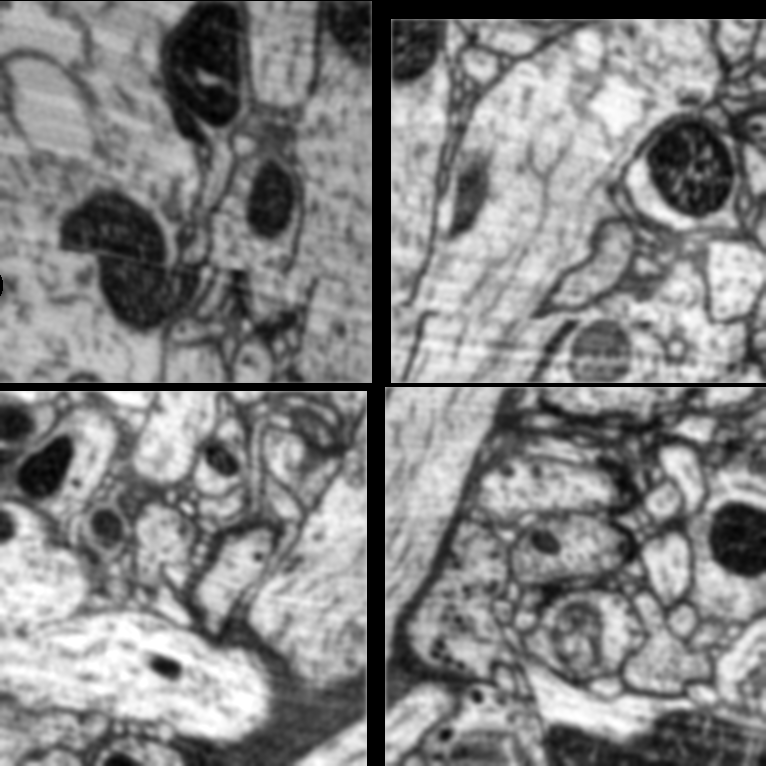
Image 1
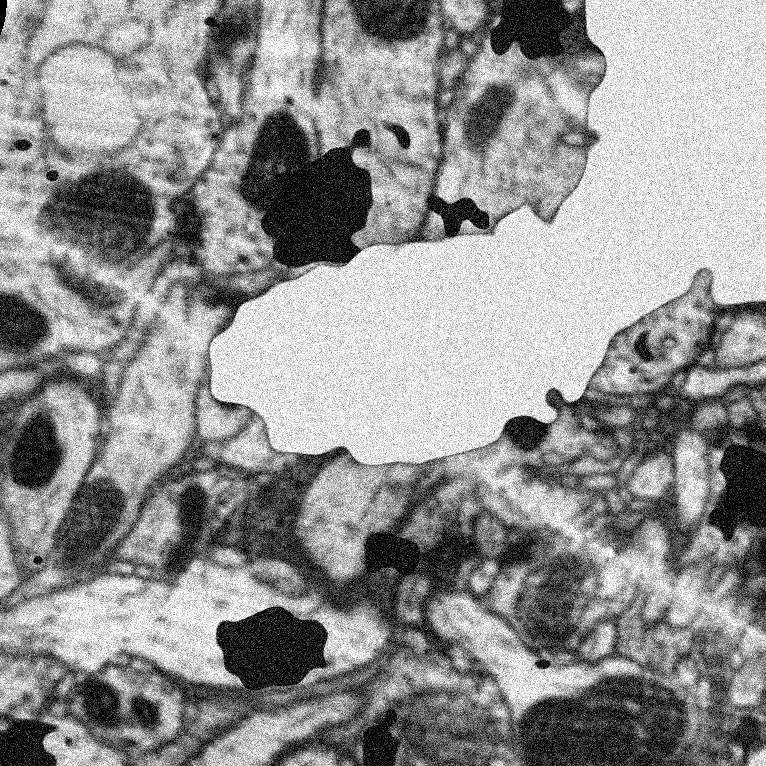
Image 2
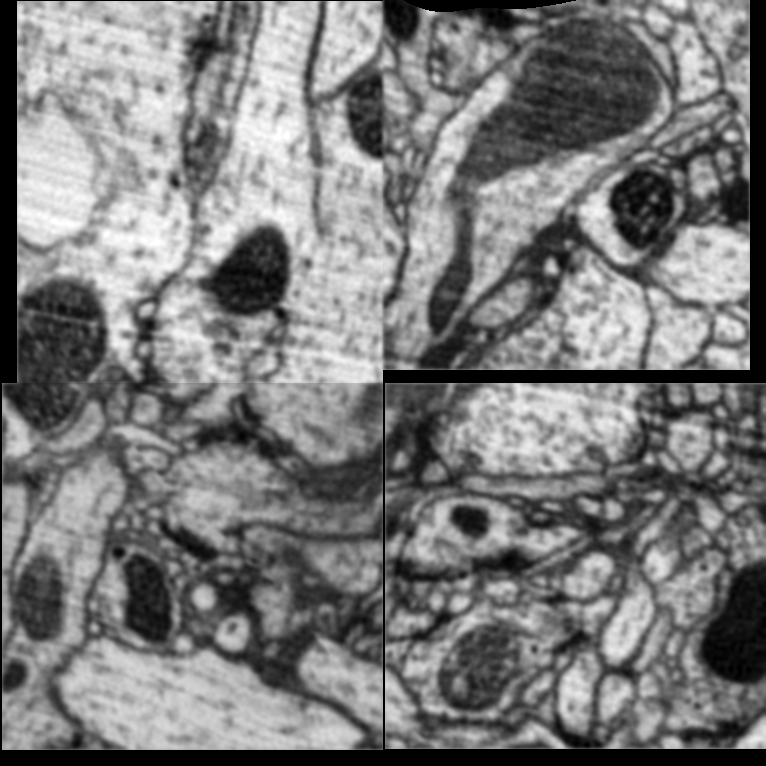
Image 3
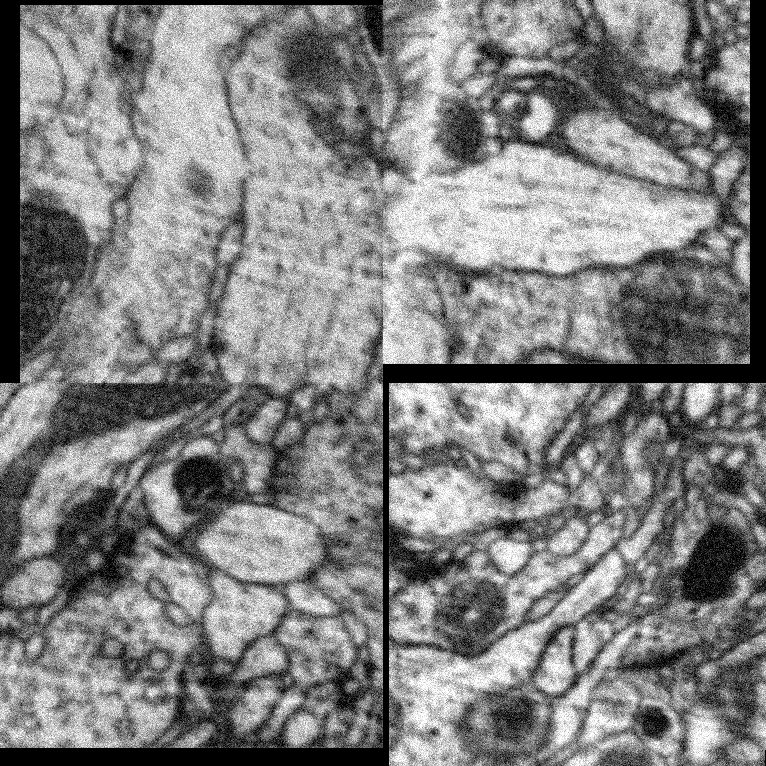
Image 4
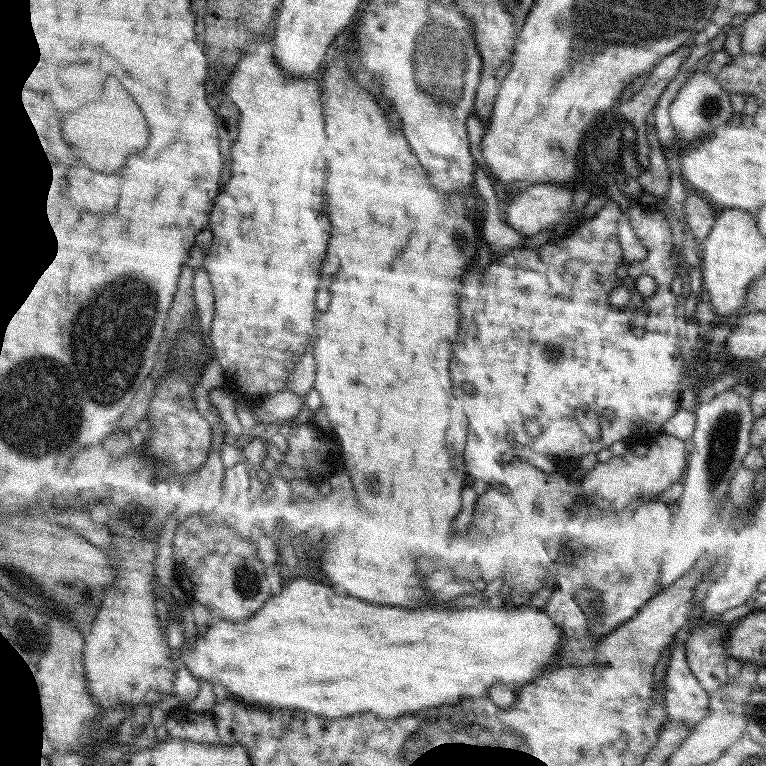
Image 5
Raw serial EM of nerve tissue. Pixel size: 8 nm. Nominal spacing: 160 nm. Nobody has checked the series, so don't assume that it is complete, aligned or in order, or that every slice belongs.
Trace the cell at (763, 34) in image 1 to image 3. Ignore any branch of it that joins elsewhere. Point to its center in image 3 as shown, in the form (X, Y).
(702, 115)

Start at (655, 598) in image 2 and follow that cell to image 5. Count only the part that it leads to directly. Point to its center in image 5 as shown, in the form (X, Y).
(686, 701)

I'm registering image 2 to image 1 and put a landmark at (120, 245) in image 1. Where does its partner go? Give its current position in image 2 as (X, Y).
(108, 204)

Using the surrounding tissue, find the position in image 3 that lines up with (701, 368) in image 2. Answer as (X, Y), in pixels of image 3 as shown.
(642, 466)

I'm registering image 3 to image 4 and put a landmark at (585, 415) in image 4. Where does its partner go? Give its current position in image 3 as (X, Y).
(614, 475)

